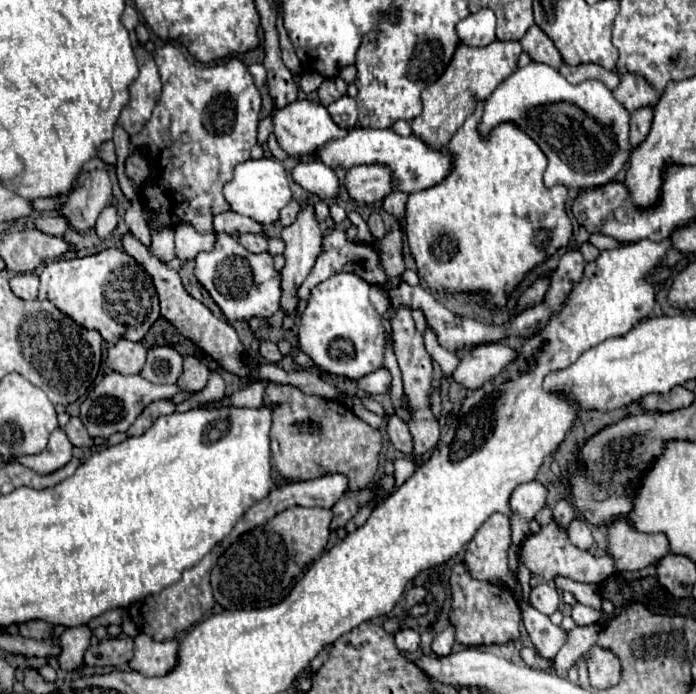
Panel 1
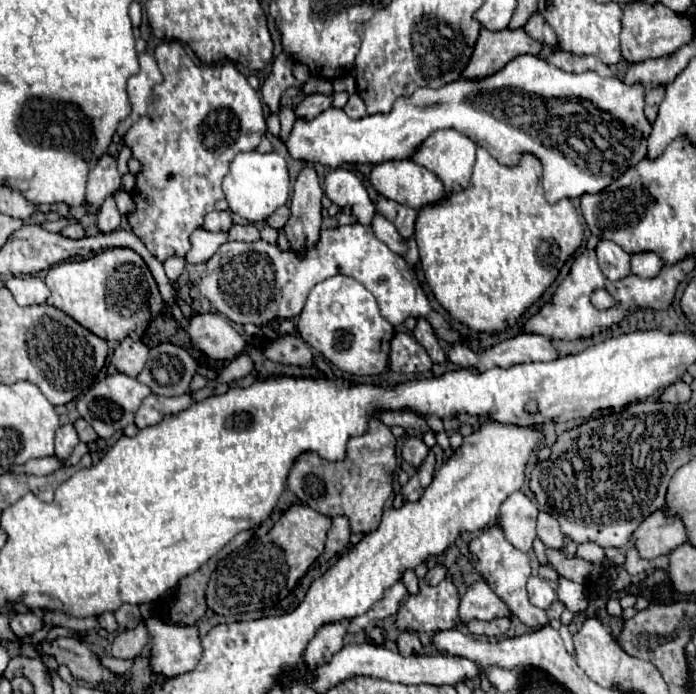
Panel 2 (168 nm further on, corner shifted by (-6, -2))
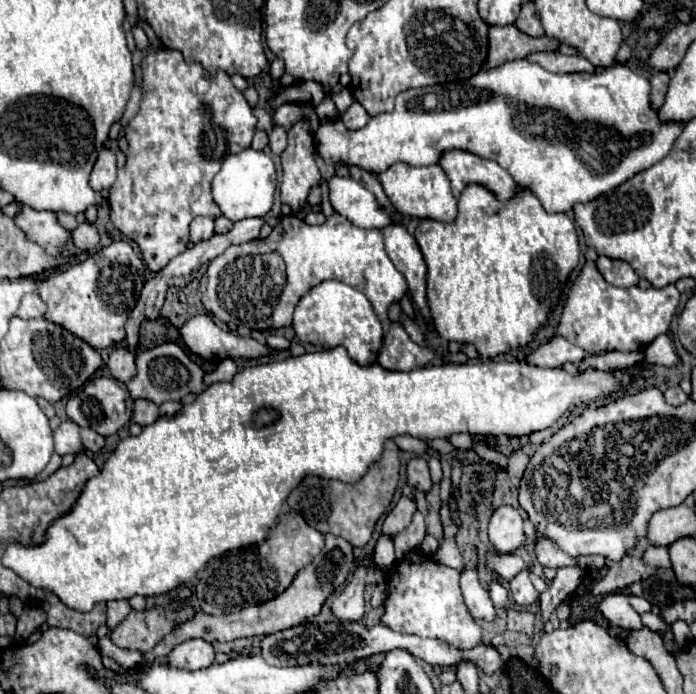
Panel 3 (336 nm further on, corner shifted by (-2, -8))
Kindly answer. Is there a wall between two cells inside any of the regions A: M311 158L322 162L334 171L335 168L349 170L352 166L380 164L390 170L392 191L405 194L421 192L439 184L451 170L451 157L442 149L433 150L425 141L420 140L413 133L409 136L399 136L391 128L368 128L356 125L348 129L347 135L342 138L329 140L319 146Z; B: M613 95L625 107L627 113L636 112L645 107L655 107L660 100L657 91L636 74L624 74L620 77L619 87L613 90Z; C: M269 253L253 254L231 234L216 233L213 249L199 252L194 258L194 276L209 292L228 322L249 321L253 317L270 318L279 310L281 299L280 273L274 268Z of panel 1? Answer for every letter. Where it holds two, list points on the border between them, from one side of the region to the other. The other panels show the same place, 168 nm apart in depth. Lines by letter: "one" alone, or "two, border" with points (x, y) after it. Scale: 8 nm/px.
A: one
B: one
C: one

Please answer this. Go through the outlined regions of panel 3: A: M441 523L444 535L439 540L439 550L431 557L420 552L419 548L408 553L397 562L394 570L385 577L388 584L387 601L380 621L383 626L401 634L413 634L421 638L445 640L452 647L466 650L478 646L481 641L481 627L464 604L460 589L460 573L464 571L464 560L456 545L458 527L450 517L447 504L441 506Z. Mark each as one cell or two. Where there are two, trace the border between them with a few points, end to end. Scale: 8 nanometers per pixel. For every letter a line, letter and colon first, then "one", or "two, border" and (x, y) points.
A: two, border (432, 558), (441, 565), (455, 567), (459, 573)

